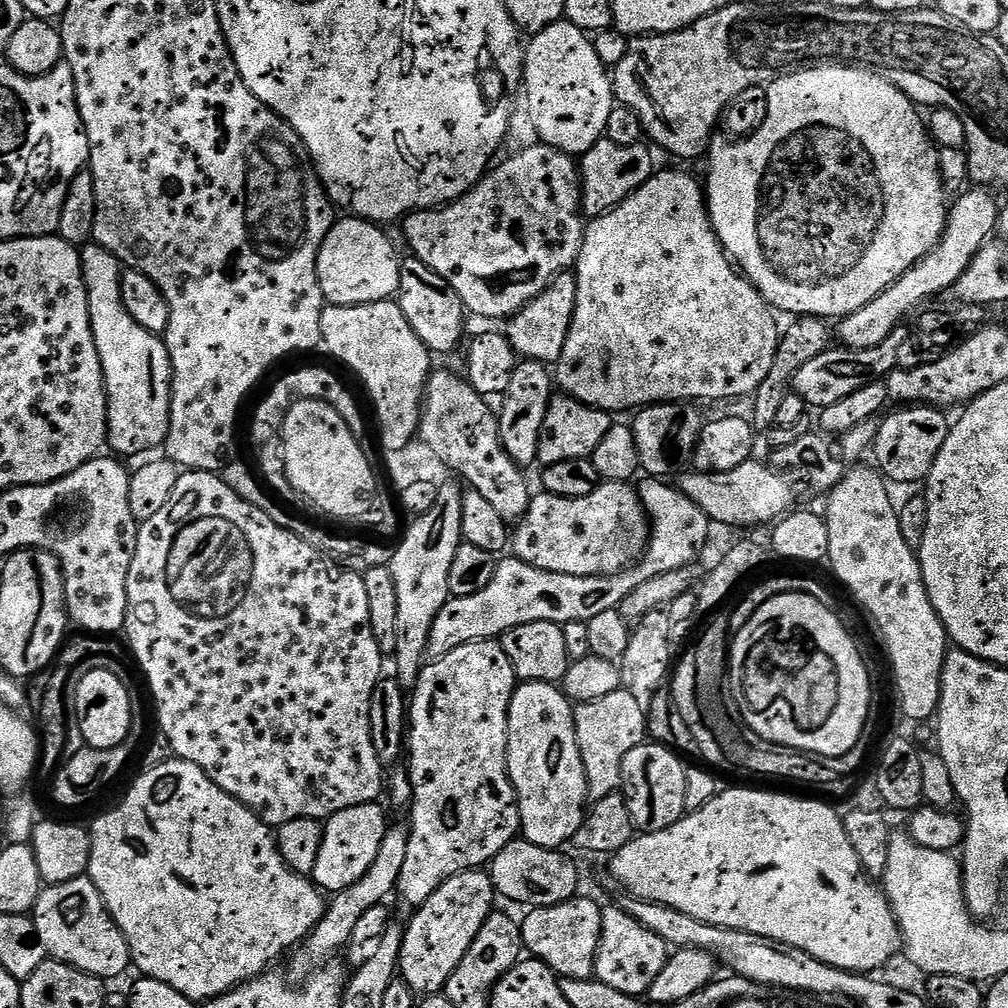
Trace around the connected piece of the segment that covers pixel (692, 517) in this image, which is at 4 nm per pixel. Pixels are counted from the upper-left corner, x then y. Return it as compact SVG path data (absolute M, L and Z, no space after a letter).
M660 478L642 480L639 481L638 491L640 501L644 504L644 511L648 513L650 535L648 550L637 563L616 576L575 576L554 574L550 570L538 570L538 566L530 566L515 558L501 559L494 570L494 578L490 578L490 586L486 586L486 590L478 590L478 594L452 596L446 602L446 606L438 610L438 618L434 618L434 626L430 630L427 659L440 660L446 654L450 654L450 650L458 650L458 646L466 646L475 640L496 640L503 636L506 630L514 630L514 626L522 626L526 622L554 622L561 626L570 622L586 622L606 610L619 608L620 603L627 596L634 594L634 590L642 586L642 582L650 582L650 578L670 574L679 568L692 568L695 560L703 554L704 547L708 544L708 527L710 527L708 515L698 506L694 506L694 502L690 502L690 498L686 498L686 494L682 494L679 487L672 485L671 488L668 482Z

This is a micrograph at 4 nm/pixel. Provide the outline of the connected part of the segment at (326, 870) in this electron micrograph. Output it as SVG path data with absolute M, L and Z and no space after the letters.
M377 802L350 806L350 810L342 810L326 821L323 825L322 850L318 850L318 862L311 875L317 888L328 894L341 892L346 890L346 886L354 886L354 882L358 882L358 878L370 870L374 858L378 858L382 838L390 827L382 805Z

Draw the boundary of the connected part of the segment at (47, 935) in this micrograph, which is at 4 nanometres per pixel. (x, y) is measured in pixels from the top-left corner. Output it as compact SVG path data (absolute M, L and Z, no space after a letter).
M87 875L70 882L47 885L30 915L44 951L51 959L61 960L63 964L74 966L105 982L122 975L133 963L132 952L122 930L108 913L102 894L98 894L94 882Z

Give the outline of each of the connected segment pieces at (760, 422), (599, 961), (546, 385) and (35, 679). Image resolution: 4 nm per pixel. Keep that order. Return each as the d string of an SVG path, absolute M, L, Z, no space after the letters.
M801 316L791 321L789 328L783 329L780 345L774 354L774 366L770 366L770 374L761 382L760 387L754 393L752 404L752 416L750 423L757 433L767 434L771 428L776 427L778 409L782 398L786 398L790 391L795 372L802 369L806 362L827 351L834 340L834 332L829 321L819 316Z
M605 907L602 911L602 934L596 951L595 979L606 982L614 990L622 990L622 994L643 997L654 986L654 982L662 974L670 955L670 946L658 934L646 930L642 922L638 922L623 907Z
M521 359L510 377L510 386L506 386L504 391L502 397L504 405L498 408L502 446L515 464L529 466L528 464L537 463L536 455L542 422L546 422L546 410L553 395L554 376L549 365L540 364L536 360Z
M76 634L67 641L56 654L56 659L48 663L48 667L31 677L30 683L26 688L26 708L32 711L31 719L38 733L40 742L40 754L38 757L38 768L41 773L45 772L48 778L55 777L60 767L78 750L86 747L82 738L82 730L78 726L76 717L76 681L89 668L96 667L100 660L112 660L128 680L122 682L122 686L138 683L138 672L134 667L133 661L126 655L125 649L115 644L112 638L97 638L92 634Z

